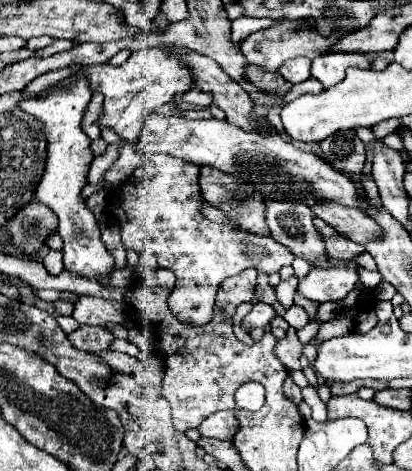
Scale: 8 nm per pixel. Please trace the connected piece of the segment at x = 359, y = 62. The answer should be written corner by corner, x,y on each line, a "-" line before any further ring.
328,53
312,61
312,77
316,77
328,89
344,79
348,67
370,69
372,61
364,53

